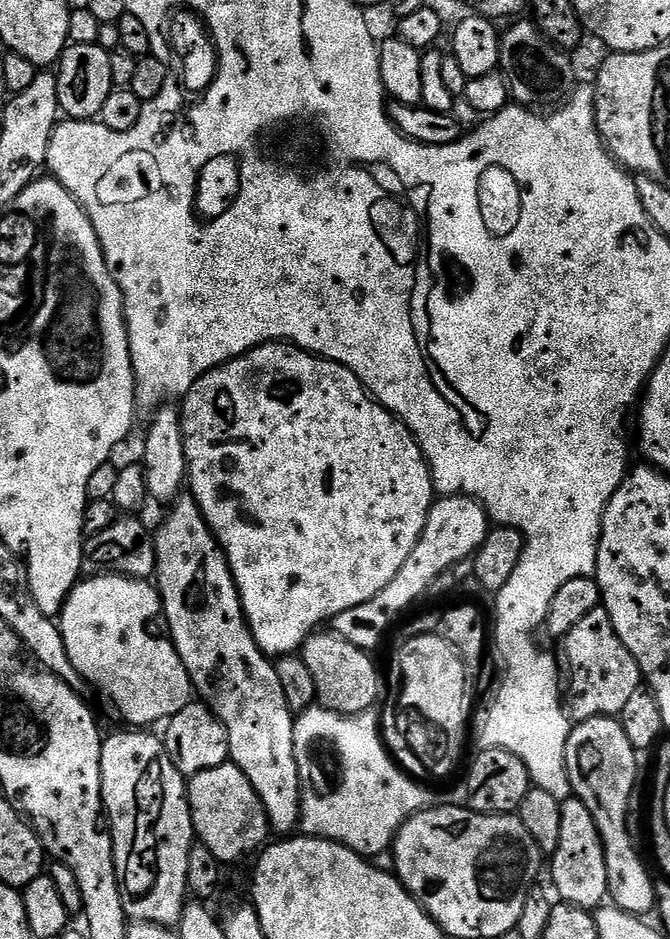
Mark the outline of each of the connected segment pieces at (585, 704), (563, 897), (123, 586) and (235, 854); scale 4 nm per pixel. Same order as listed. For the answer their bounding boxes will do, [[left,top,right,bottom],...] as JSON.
[[562,606,642,722],[551,798,609,910],[58,576,194,726],[186,762,269,866]]

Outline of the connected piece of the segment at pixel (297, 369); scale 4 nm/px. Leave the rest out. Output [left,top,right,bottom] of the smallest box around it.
[180,342,434,658]

